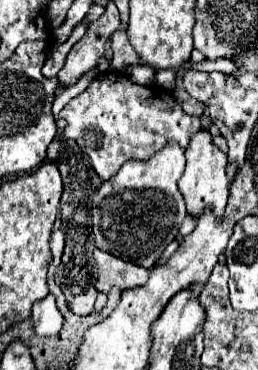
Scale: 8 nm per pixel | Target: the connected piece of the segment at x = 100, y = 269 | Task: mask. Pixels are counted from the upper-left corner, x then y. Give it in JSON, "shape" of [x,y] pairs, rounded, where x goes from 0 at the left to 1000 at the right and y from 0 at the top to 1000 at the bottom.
{"shape":[[[368,676],[368,773],[384,789],[430,784],[438,773],[461,773],[469,784],[554,773],[578,751],[578,730],[554,719],[523,719],[508,708],[477,708],[415,681]]]}

